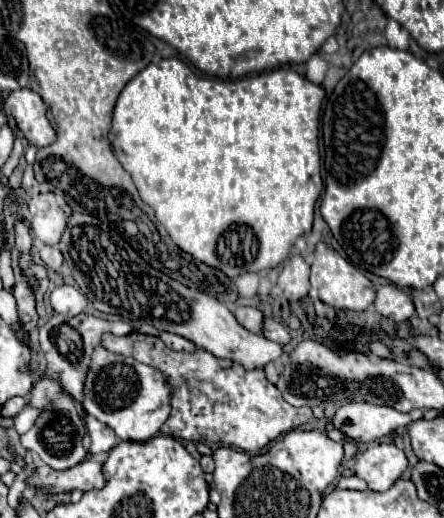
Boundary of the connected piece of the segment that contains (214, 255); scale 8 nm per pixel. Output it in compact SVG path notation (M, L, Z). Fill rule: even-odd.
M179 57L161 59L159 63L147 65L143 71L139 71L121 91L115 113L113 113L112 125L109 131L109 141L115 157L123 165L123 169L131 175L135 187L139 189L141 199L153 207L155 217L163 227L167 229L173 243L191 253L195 259L221 269L225 275L235 279L237 275L245 271L261 271L277 267L291 251L295 239L298 241L298 253L302 256L312 253L316 243L320 240L319 233L312 233L314 222L315 204L322 195L324 182L321 177L321 157L319 154L319 124L321 101L325 97L325 91L321 85L311 83L307 77L299 75L289 67L279 67L256 75L248 75L237 80L209 79L198 75Z

